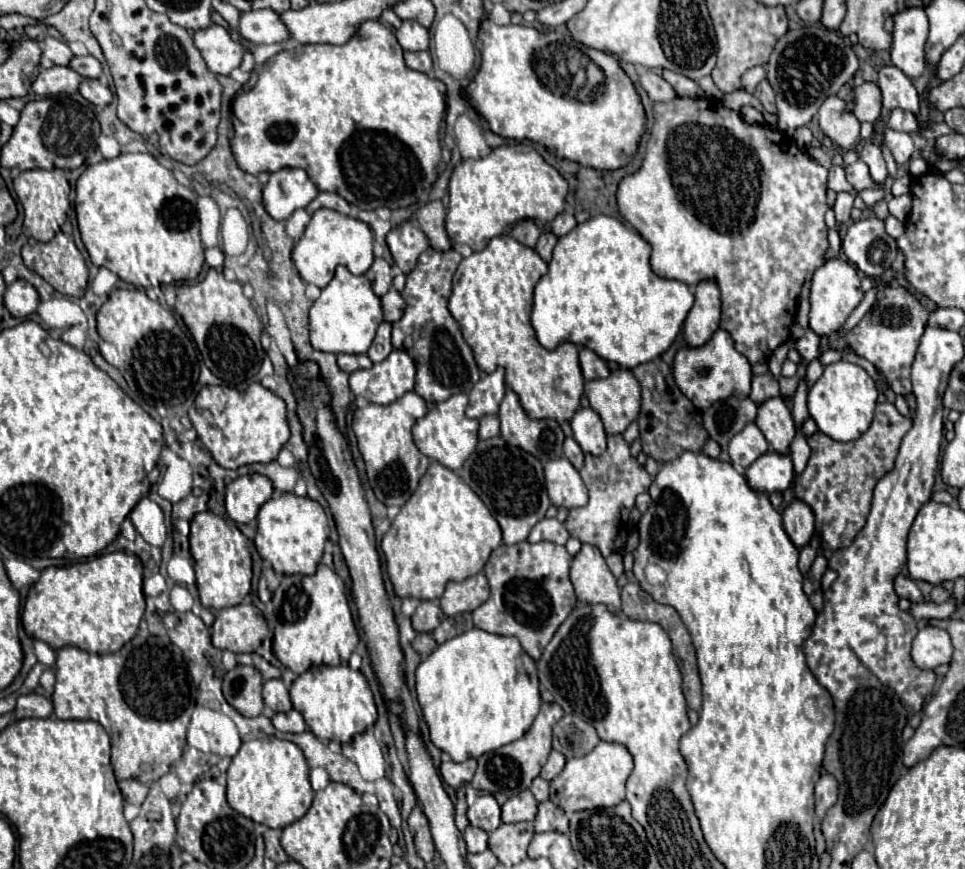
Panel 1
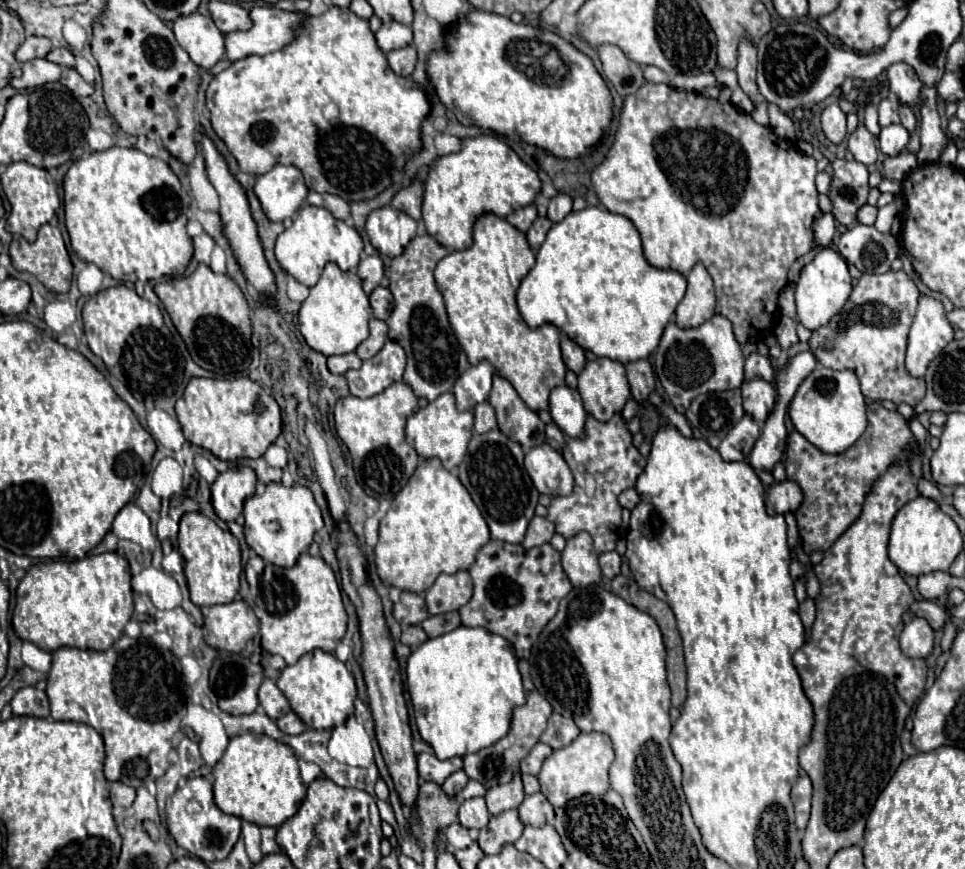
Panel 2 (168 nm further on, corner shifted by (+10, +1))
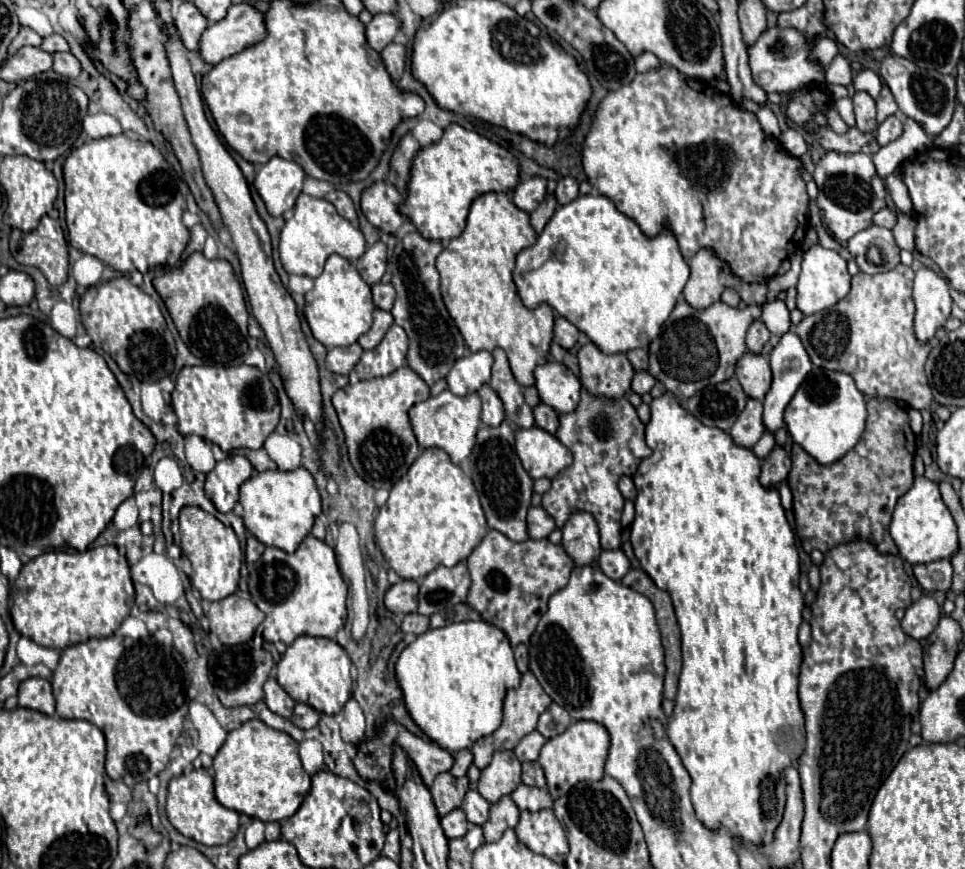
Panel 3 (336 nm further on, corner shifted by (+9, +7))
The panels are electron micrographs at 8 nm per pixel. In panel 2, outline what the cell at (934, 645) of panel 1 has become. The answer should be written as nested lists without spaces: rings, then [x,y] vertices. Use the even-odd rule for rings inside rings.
[[[912,618],[900,634],[900,648],[910,658],[926,658],[934,648],[934,630],[924,618]]]

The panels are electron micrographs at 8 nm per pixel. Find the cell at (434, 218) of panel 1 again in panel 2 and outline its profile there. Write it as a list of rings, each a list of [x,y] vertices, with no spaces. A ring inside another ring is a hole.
[[[416,176],[408,188],[402,188],[400,192],[394,194],[392,198],[392,206],[406,212],[408,216],[420,220],[420,198],[422,198],[422,192],[424,192],[424,186],[422,186],[422,180]]]

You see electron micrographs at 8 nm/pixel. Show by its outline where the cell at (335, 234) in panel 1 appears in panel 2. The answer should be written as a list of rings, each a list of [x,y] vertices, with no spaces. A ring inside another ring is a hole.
[[[304,204],[294,218],[294,224],[276,240],[276,260],[284,272],[306,286],[314,286],[326,262],[338,264],[342,270],[354,270],[362,256],[362,238],[344,220],[334,218],[326,208]]]

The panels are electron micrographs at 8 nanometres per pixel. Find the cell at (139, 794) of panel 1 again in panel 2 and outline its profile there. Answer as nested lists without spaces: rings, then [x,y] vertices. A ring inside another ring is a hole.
[[[112,782],[110,784],[110,798],[114,804],[128,808],[128,806],[132,806],[132,802],[136,798],[136,790],[132,786],[122,784],[122,782]]]

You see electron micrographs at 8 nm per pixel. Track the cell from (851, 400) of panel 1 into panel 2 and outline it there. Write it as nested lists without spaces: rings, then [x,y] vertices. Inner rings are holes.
[[[816,366],[816,370],[796,390],[788,414],[794,428],[826,454],[846,452],[866,430],[866,402],[860,392],[860,382],[852,370]]]

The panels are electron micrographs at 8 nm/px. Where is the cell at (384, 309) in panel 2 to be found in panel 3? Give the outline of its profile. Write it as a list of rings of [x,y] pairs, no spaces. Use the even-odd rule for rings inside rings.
[[[379,282],[379,284],[373,284],[371,290],[373,290],[373,302],[375,302],[377,308],[381,308],[381,310],[391,310],[393,308],[393,302],[395,302],[393,284]]]

